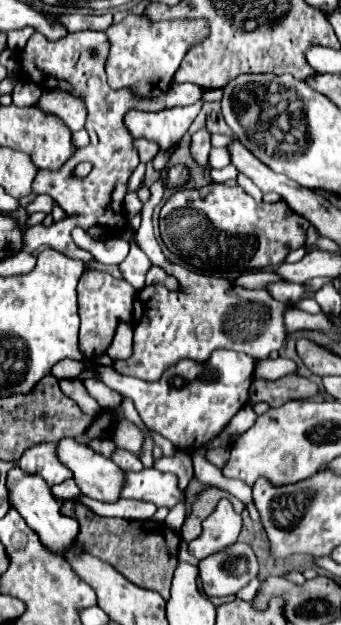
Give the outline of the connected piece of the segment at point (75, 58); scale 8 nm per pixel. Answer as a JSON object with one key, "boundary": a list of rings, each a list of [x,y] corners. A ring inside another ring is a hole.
{"boundary":[[[80,31],[80,33],[68,33],[68,37],[58,39],[58,41],[48,41],[44,35],[34,33],[28,39],[28,45],[24,51],[20,51],[18,61],[22,65],[22,79],[32,81],[40,87],[46,87],[46,75],[54,77],[56,85],[50,85],[48,89],[62,89],[68,91],[76,97],[82,97],[88,109],[88,119],[86,119],[86,131],[90,133],[90,145],[88,145],[88,155],[82,157],[84,149],[64,165],[64,169],[58,171],[38,171],[32,191],[34,193],[46,193],[50,195],[66,213],[68,219],[52,223],[50,227],[30,227],[24,233],[24,251],[34,253],[38,247],[48,245],[50,249],[56,249],[64,253],[66,257],[90,261],[92,255],[88,251],[82,251],[74,245],[70,231],[74,227],[106,227],[110,231],[122,229],[126,219],[122,215],[122,201],[126,193],[126,181],[134,167],[140,163],[136,157],[136,149],[132,149],[132,135],[126,131],[122,125],[122,117],[130,109],[140,109],[140,111],[160,111],[166,107],[176,107],[176,105],[192,105],[202,97],[202,89],[198,85],[174,85],[164,97],[156,99],[144,99],[128,93],[128,89],[114,91],[106,83],[106,73],[104,73],[104,59],[108,53],[108,39],[106,33],[98,31]],[[88,161],[92,163],[92,171],[86,177],[76,177],[72,171],[76,163]]]}

